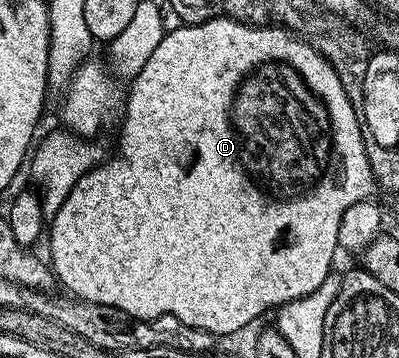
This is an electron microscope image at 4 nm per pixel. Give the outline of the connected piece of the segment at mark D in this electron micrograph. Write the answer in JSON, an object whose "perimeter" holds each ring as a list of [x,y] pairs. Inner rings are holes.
{"perimeter":[[[221,16],[219,18],[211,18],[209,22],[194,24],[193,26],[184,25],[178,28],[177,31],[165,33],[161,44],[151,53],[150,60],[146,62],[145,67],[131,79],[130,85],[126,90],[122,121],[118,126],[120,139],[116,142],[116,155],[113,158],[111,156],[105,157],[99,165],[86,172],[81,178],[78,178],[73,188],[70,189],[70,194],[66,196],[65,202],[58,208],[56,214],[50,218],[50,225],[46,230],[49,254],[47,254],[47,257],[50,259],[55,281],[59,285],[61,282],[68,289],[65,291],[69,295],[86,302],[106,304],[107,306],[118,308],[122,312],[130,312],[130,316],[134,316],[137,320],[142,318],[153,319],[169,314],[170,316],[178,316],[178,320],[182,320],[182,324],[193,326],[194,328],[202,328],[206,332],[217,336],[236,334],[239,330],[246,329],[255,318],[262,317],[267,310],[269,312],[275,311],[277,308],[285,306],[290,300],[298,300],[302,296],[314,292],[314,288],[318,288],[318,284],[322,284],[322,280],[326,280],[326,276],[333,273],[334,266],[332,266],[332,261],[335,260],[336,254],[338,255],[340,244],[338,240],[338,224],[342,224],[342,216],[354,204],[369,201],[373,197],[372,189],[375,191],[378,186],[377,181],[372,177],[371,164],[368,159],[368,146],[366,145],[366,134],[362,129],[361,115],[358,113],[354,103],[346,96],[346,88],[342,88],[342,80],[338,76],[338,72],[334,72],[332,65],[311,44],[305,42],[302,38],[297,38],[291,30],[283,29],[276,24],[248,26],[244,22],[236,22],[233,18]]]}

